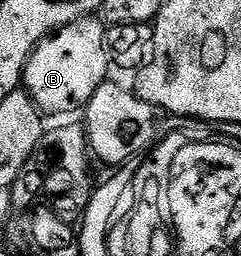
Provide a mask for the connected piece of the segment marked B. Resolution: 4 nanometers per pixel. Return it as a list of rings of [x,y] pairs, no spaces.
[[[95,17],[78,19],[73,21],[73,25],[65,25],[37,44],[23,71],[22,86],[40,112],[48,116],[67,115],[78,107],[79,110],[86,108],[93,93],[108,82],[107,70],[112,70],[112,67],[111,57],[107,54],[104,24]]]

